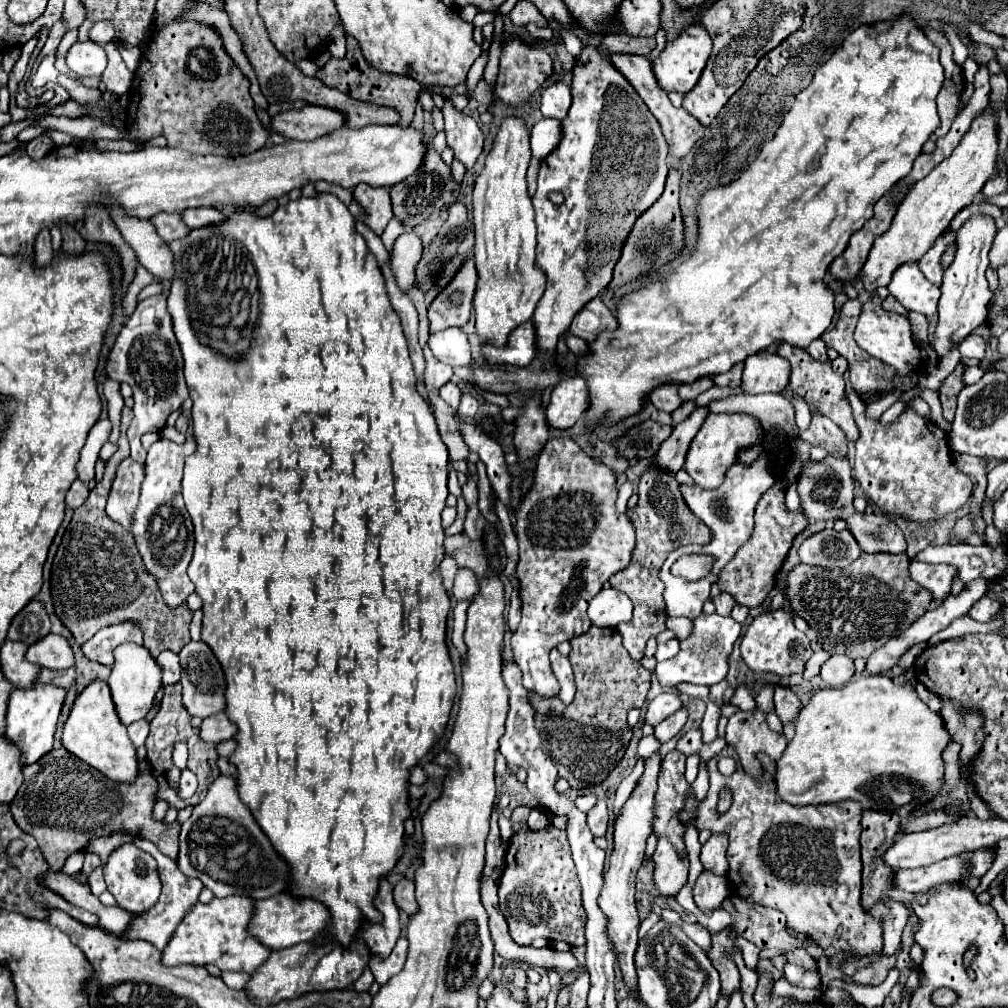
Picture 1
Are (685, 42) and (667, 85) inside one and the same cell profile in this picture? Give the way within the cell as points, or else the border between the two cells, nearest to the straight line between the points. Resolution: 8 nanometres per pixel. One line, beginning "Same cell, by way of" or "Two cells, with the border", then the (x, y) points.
Same cell, by way of (668, 65)

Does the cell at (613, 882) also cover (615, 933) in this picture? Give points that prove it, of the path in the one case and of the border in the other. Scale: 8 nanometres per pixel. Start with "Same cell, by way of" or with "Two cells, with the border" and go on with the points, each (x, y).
Same cell, by way of (622, 915)

